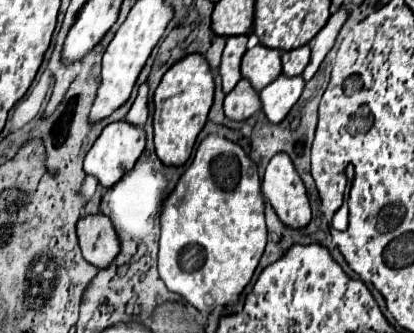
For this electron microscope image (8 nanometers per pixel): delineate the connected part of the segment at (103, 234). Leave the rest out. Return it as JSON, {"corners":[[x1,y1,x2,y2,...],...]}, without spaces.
{"corners":[[87,215,77,223,79,247,87,263,105,269,119,255,119,237,113,223,103,215]]}

